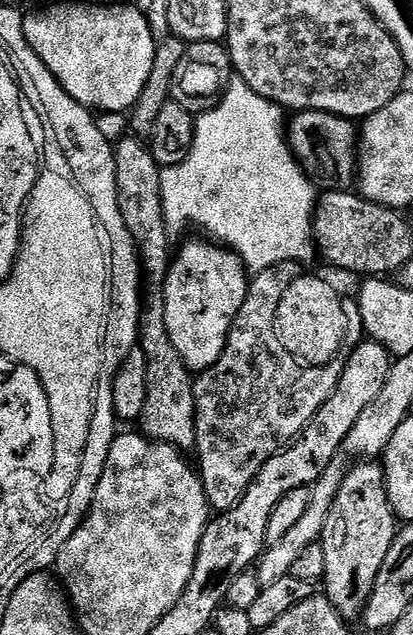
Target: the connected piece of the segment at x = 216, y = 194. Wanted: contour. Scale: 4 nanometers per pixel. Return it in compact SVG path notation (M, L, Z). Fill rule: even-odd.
M231 81L217 106L197 115L194 143L186 159L176 168L179 228L186 230L189 226L199 226L206 230L207 239L234 251L250 272L267 270L281 262L305 264L316 254L316 187L302 170L302 163L290 151L288 126L285 121L282 123L282 114L283 107L260 96L246 82Z

